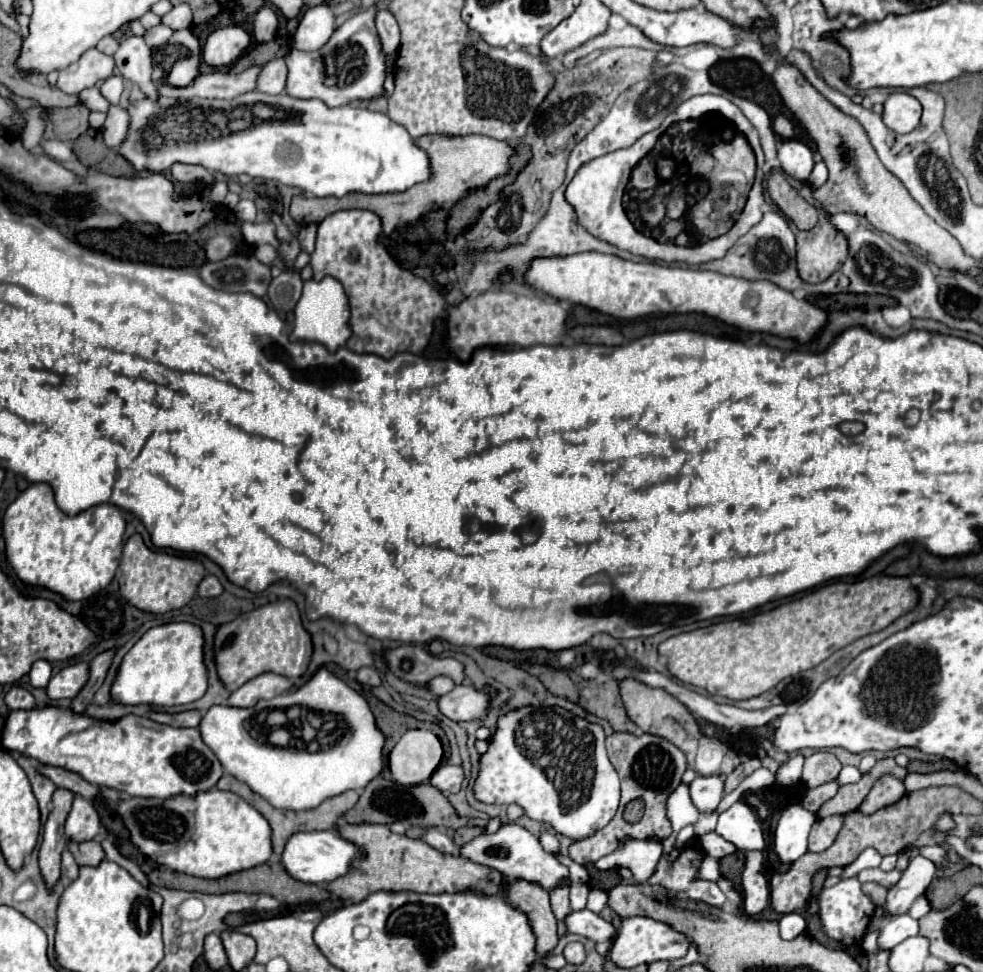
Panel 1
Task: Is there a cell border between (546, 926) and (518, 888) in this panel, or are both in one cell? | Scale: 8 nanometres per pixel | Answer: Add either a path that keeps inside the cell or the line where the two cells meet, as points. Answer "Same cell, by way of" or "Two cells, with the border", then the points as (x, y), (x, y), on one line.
Same cell, by way of (540, 917)

